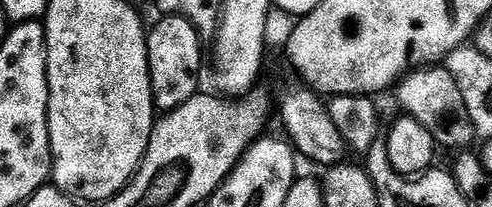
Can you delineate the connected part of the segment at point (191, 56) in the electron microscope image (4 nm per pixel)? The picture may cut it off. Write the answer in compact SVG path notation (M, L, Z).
M162 16L159 19L155 26L149 27L146 47L155 107L159 111L169 112L180 108L185 102L192 100L194 94L199 93L198 73L202 70L204 38L188 18Z

